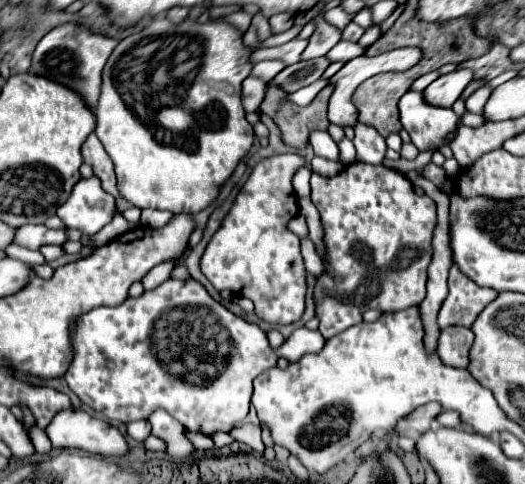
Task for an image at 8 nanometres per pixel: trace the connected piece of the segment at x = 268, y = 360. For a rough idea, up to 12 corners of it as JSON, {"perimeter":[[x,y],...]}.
{"perimeter":[[196,279],[78,315],[64,379],[108,421],[212,437],[280,355]]}

